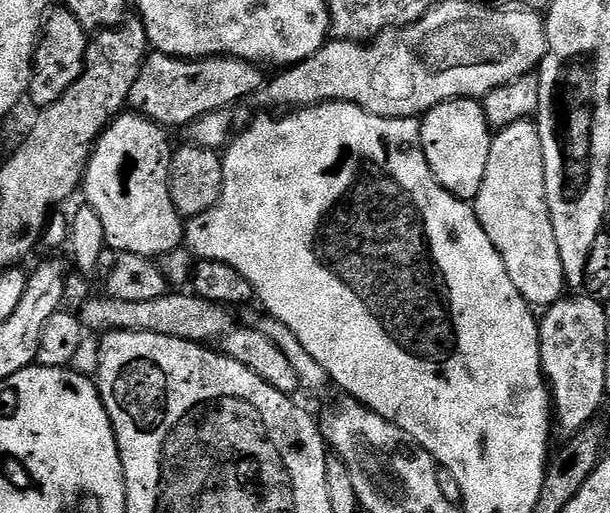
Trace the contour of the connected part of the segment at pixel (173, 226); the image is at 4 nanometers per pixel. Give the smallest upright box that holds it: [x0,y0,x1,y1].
[83,113,183,260]

